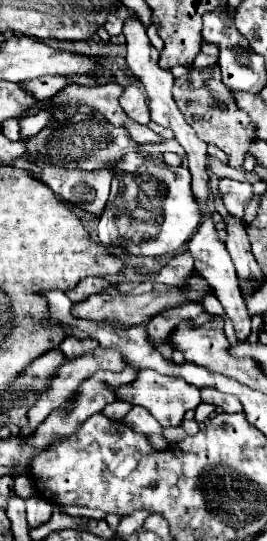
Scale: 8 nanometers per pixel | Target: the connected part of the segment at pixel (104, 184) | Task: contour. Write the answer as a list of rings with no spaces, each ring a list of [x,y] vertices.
[[[46,167],[42,169],[40,179],[68,203],[100,215],[108,201],[112,171],[74,171],[64,167]]]

